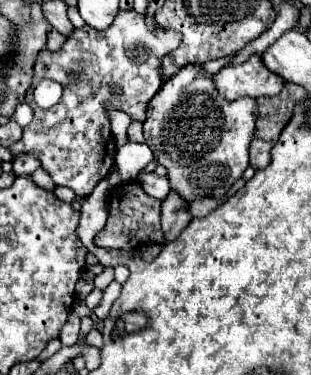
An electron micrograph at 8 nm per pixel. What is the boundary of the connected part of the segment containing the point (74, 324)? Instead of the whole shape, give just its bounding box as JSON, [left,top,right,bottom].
[60,308,80,346]

